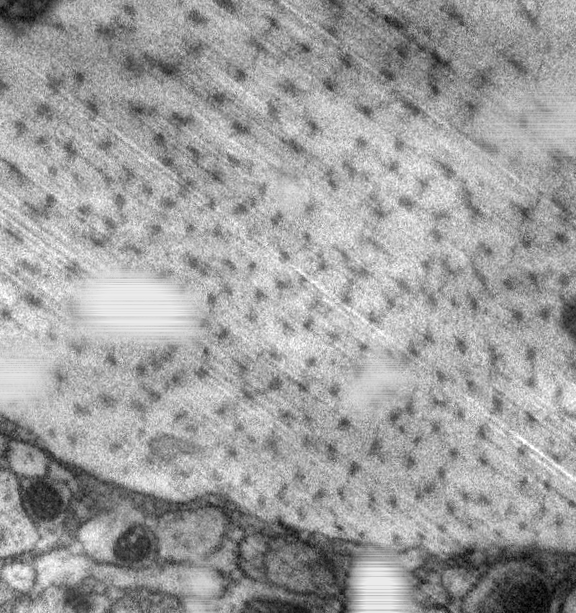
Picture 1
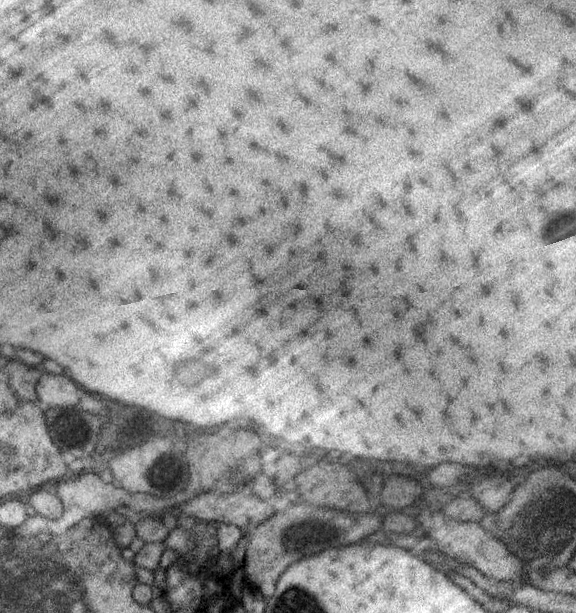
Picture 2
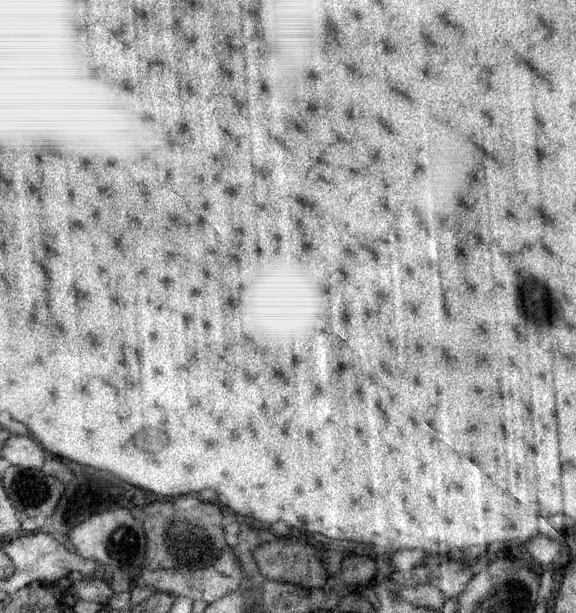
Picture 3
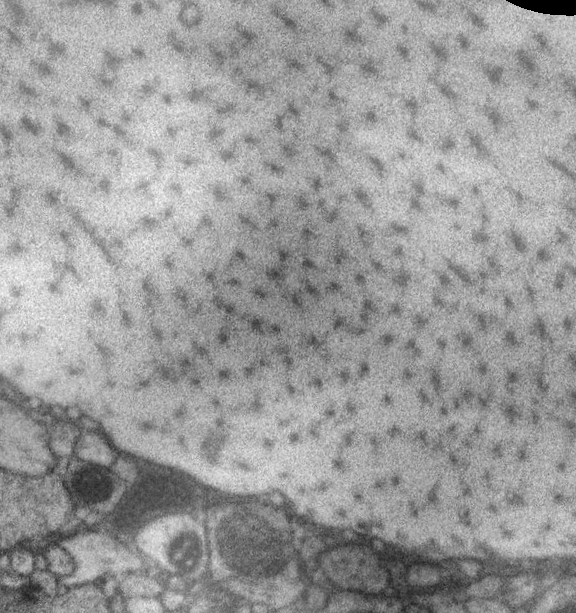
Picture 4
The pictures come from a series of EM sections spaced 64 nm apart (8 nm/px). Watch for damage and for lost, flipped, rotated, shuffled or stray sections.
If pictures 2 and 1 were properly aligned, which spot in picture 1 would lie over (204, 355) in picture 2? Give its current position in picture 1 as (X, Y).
(181, 432)

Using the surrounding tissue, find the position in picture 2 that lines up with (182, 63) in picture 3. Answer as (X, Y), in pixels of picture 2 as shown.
(195, 20)

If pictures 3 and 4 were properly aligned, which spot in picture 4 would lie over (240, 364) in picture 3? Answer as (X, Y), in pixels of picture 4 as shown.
(308, 369)

